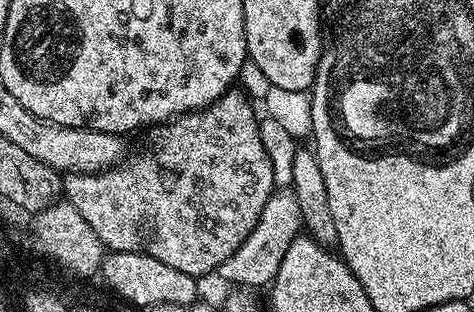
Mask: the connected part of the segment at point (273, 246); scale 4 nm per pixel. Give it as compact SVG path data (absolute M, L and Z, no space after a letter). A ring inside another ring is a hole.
M281 189L272 194L266 201L261 218L257 221L256 227L246 236L246 239L237 251L233 253L217 270L218 276L235 283L237 287L268 286L275 280L276 273L281 267L281 261L289 251L293 239L300 236L303 220L301 219L300 208L297 199L289 189Z

